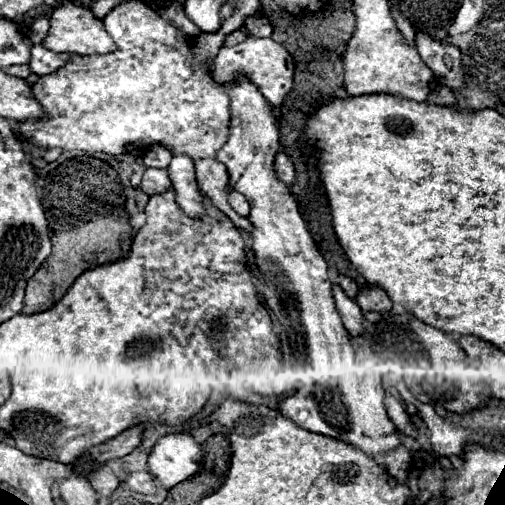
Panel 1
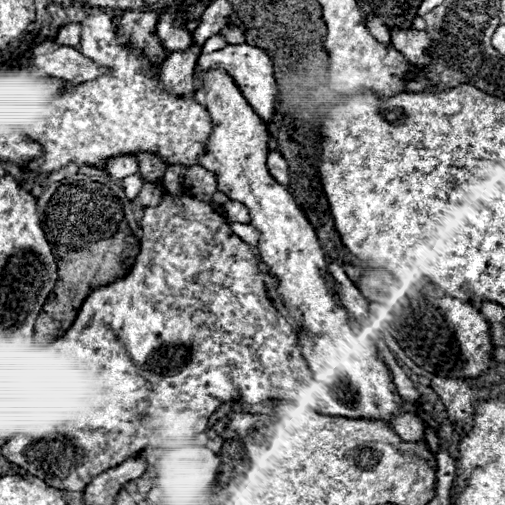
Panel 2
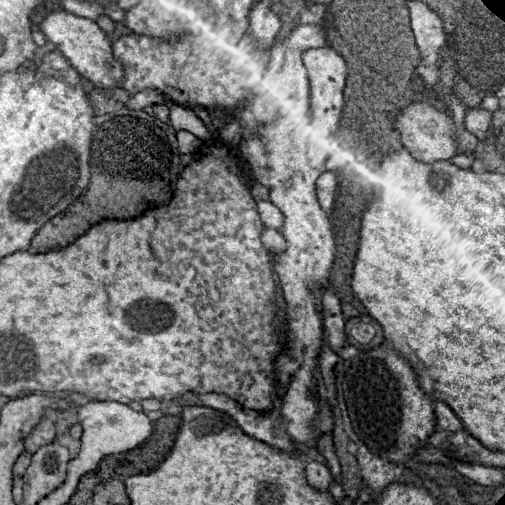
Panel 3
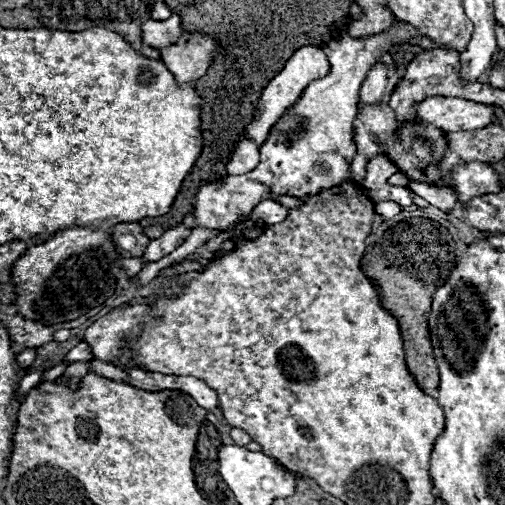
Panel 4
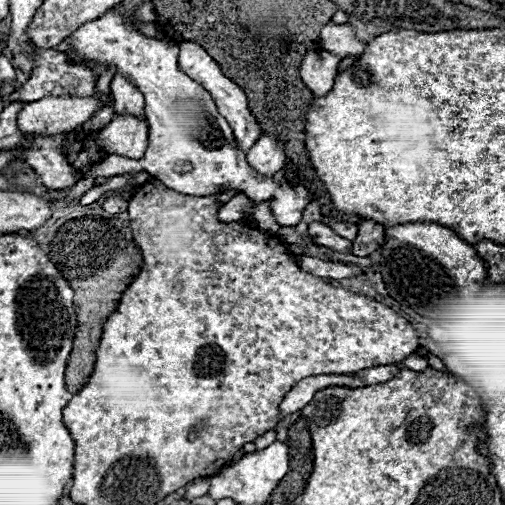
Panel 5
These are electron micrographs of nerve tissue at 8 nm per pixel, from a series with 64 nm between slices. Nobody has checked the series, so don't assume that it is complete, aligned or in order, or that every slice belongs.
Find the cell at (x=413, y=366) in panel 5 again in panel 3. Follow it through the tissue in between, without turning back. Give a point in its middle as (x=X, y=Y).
(x=319, y=477)

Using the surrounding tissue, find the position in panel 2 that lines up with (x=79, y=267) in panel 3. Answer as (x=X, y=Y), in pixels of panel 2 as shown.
(x=87, y=341)

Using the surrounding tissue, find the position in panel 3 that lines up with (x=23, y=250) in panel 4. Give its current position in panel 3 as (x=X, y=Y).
(x=434, y=406)

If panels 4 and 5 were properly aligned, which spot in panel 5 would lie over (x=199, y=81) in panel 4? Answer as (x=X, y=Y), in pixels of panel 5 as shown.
(x=305, y=81)

